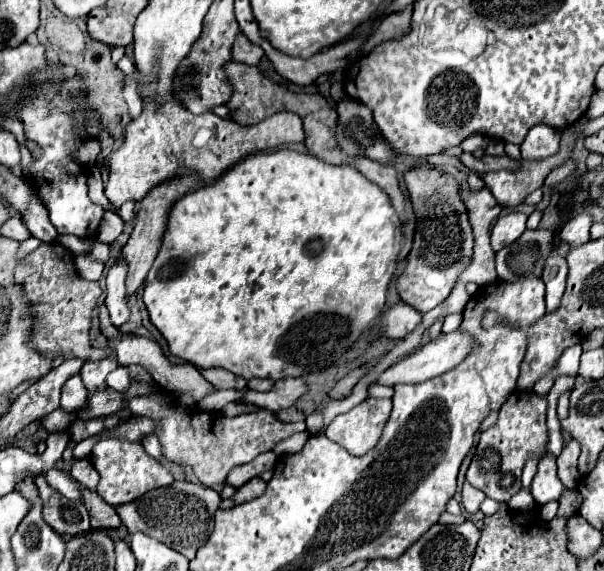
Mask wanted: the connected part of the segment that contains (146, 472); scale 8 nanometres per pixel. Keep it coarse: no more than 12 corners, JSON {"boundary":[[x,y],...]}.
{"boundary":[[105,428],[89,462],[111,506],[171,486],[141,442]]}

